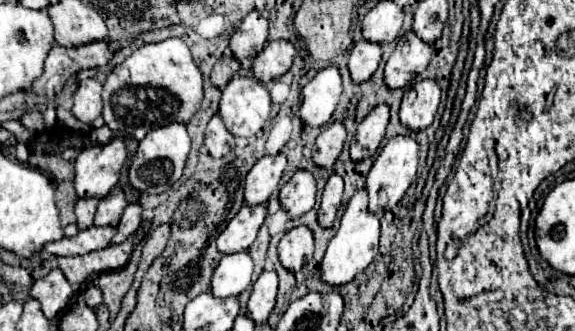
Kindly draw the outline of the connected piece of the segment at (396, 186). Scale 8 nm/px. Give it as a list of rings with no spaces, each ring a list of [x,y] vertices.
[[[396,136],[382,148],[372,170],[366,176],[366,190],[368,190],[368,198],[370,198],[368,210],[372,210],[372,214],[384,214],[402,200],[404,192],[416,178],[418,152],[420,152],[418,142],[412,136]]]

